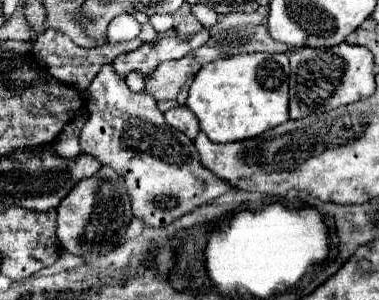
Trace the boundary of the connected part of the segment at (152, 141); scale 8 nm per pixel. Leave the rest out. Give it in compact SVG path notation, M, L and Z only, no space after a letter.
M111 64L103 66L89 86L87 110L89 120L79 138L81 152L99 158L101 166L111 166L125 178L133 216L147 226L167 226L193 208L235 190L229 182L221 182L221 178L211 176L209 170L201 166L193 140L165 124L163 112L157 108L153 96L131 92Z

